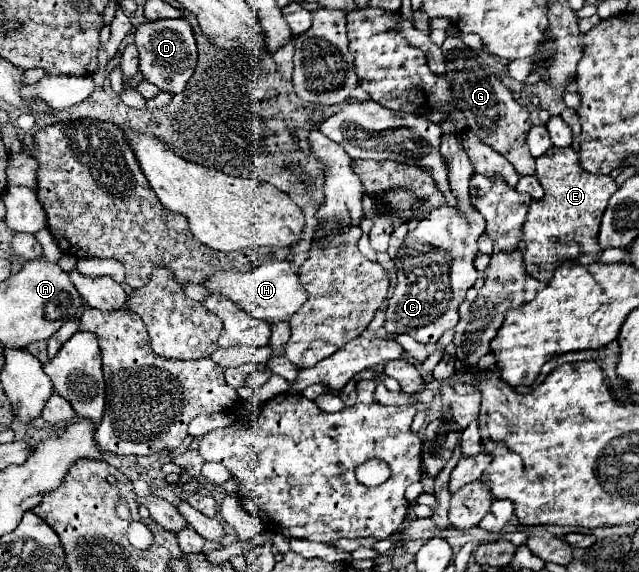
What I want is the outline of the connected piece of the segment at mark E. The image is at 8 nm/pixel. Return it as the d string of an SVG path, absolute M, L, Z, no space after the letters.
M550 148L546 156L536 160L536 178L542 184L546 196L542 202L532 202L524 222L524 264L526 272L548 284L554 270L566 260L578 264L598 262L602 248L598 244L598 230L602 214L608 206L608 198L616 192L612 176L590 176L580 166L578 154L572 148Z

